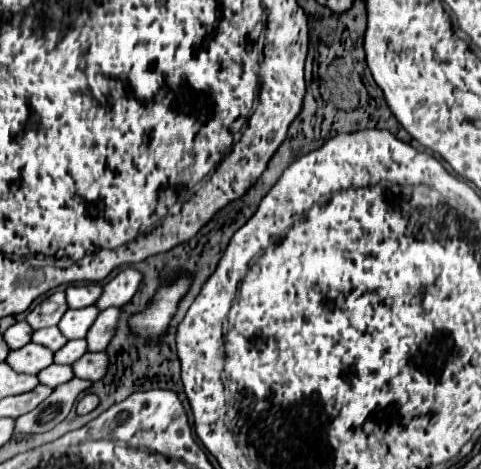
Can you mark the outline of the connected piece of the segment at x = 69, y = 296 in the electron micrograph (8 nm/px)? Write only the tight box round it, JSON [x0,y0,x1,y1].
[66,284,102,308]

